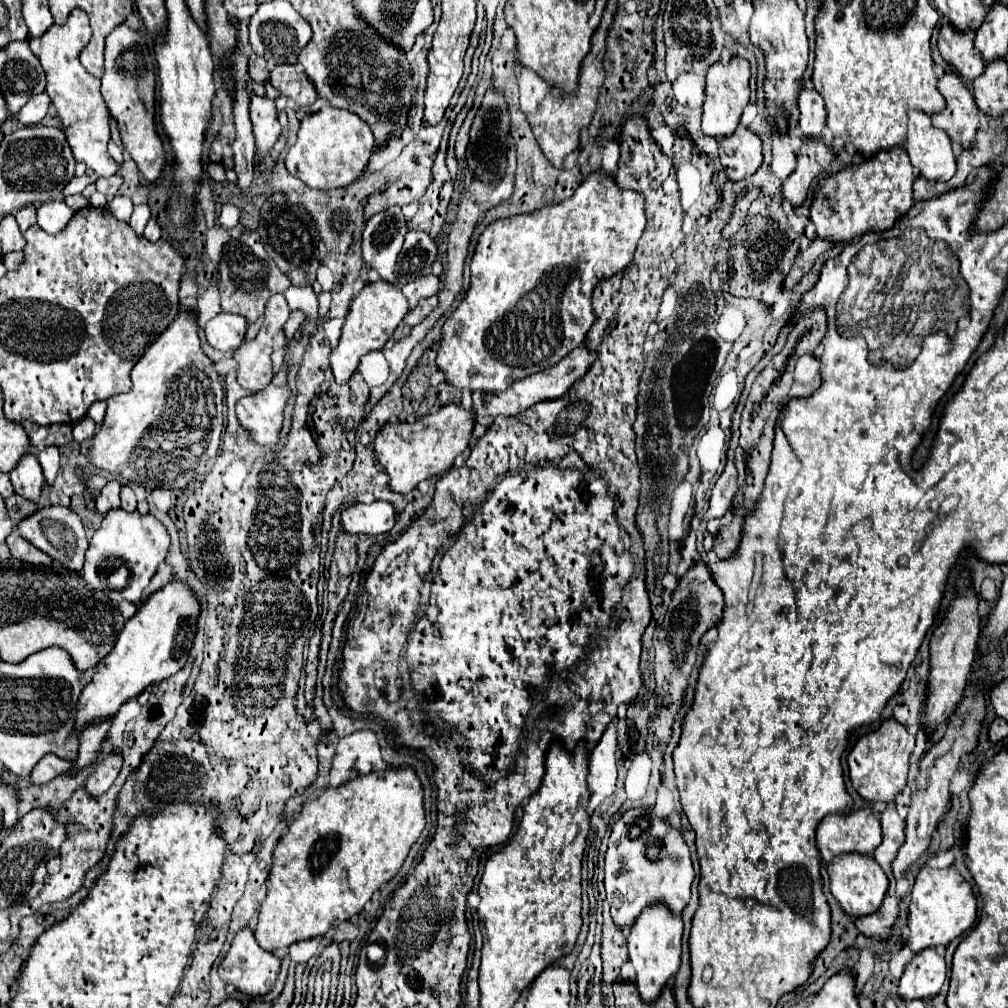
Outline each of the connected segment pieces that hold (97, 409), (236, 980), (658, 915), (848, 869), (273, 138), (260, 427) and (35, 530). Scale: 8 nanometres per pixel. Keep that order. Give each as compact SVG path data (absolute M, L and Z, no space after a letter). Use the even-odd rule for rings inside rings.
M95 401L89 411L87 411L87 417L93 419L97 425L103 423L103 415L105 415L105 401Z
M243 927L235 933L225 959L219 965L219 977L225 983L233 983L239 991L253 995L253 997L259 997L259 995L265 995L273 989L275 979L279 975L279 969L281 969L281 959L273 951L265 951L263 947L259 947L251 927Z
M645 907L645 911L633 923L631 933L627 937L629 947L629 961L635 967L635 985L645 1003L653 1003L659 999L667 979L671 979L679 971L681 963L681 933L683 921L681 915L669 915L665 907Z
M845 855L845 859L837 859L837 863L827 865L829 879L831 879L831 893L839 901L841 909L849 917L865 917L875 913L885 897L887 891L887 875L877 867L877 861L873 857L865 855Z
M251 93L251 121L255 135L255 149L259 159L265 159L279 139L281 125L277 119L277 107L267 97L257 97Z
M269 383L261 393L237 401L237 419L257 445L265 445L269 449L275 449L279 445L283 411L289 397L289 387L275 387Z
M55 505L37 509L35 513L31 513L19 521L17 531L23 539L27 539L29 543L33 543L37 549L45 551L53 559L61 561L67 569L79 571L83 567L83 559L85 559L85 551L87 551L87 537L85 537L81 519L71 509L55 507Z

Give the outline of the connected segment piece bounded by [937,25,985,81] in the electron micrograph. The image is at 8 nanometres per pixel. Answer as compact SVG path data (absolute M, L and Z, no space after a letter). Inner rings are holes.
M943 25L937 43L943 59L963 81L973 81L981 75L981 71L985 71L985 61L973 47L973 33L957 35L949 25Z

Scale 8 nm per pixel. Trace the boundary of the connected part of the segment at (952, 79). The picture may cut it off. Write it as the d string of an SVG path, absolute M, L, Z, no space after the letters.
M947 73L943 79L939 79L939 93L945 97L947 107L931 117L933 127L943 129L949 139L959 141L963 149L971 149L979 125L979 111L973 95L953 73Z

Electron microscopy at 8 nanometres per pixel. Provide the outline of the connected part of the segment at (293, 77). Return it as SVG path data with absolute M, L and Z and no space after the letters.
M299 63L295 65L277 65L271 71L271 85L279 89L285 97L295 101L301 107L313 105L317 99L317 91L313 81L307 79L303 67Z

